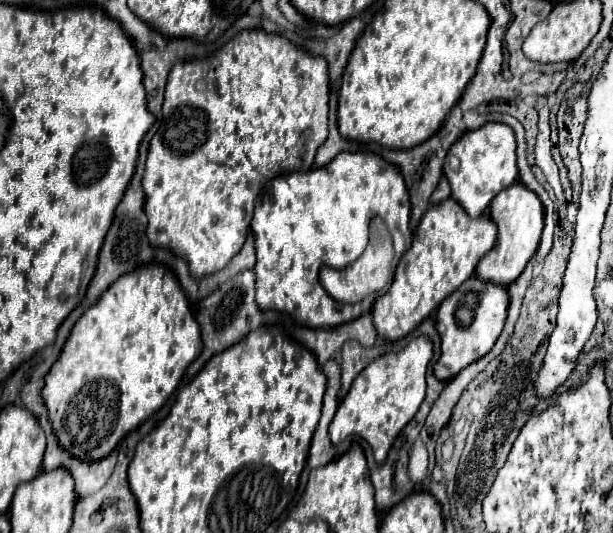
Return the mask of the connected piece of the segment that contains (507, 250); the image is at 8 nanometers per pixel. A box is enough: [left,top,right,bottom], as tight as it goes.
[476,182,544,286]

